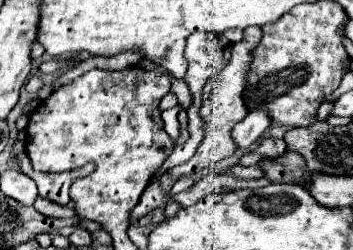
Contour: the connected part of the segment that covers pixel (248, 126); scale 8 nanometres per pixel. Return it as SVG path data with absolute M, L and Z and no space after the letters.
M250 111L236 127L232 129L232 135L236 137L236 143L240 149L246 149L252 145L260 135L272 125L272 119L266 111Z

